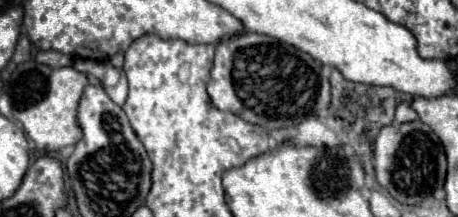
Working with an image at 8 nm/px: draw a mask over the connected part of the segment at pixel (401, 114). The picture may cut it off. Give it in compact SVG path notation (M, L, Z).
M400 103L398 109L396 109L396 123L406 123L406 121L416 121L418 119L418 113L410 107L410 103Z

